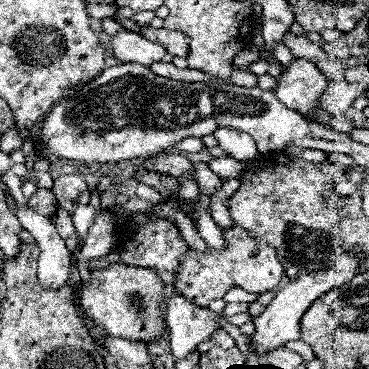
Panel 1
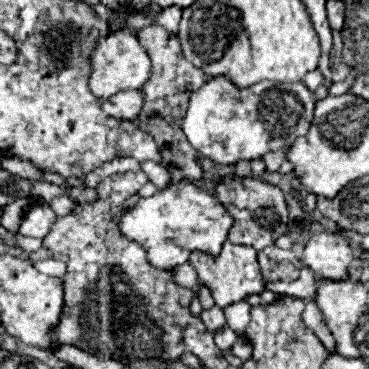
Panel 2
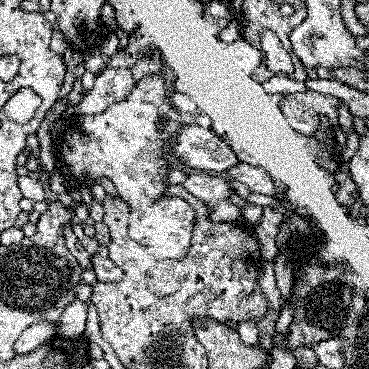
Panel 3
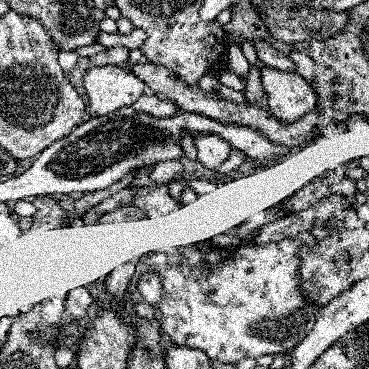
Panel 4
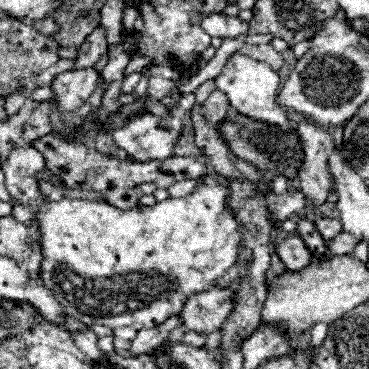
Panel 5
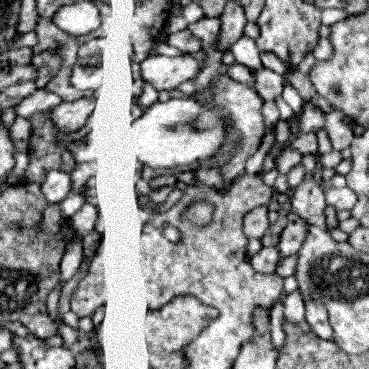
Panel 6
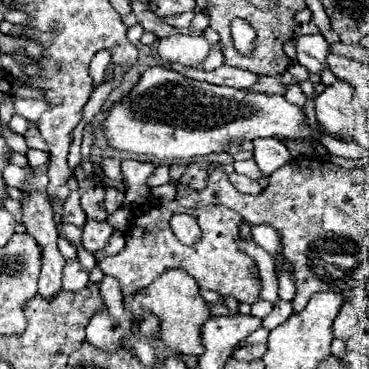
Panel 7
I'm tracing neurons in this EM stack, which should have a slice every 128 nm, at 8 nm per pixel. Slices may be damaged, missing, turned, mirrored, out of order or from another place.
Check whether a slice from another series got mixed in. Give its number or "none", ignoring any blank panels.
2

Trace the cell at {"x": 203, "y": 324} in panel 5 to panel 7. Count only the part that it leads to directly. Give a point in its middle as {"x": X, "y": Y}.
{"x": 220, "y": 335}

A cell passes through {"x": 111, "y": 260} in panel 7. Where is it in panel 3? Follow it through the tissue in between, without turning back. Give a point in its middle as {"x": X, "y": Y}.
{"x": 146, "y": 317}

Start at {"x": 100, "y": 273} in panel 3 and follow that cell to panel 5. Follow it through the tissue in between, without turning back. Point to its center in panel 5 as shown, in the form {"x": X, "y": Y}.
{"x": 291, "y": 251}

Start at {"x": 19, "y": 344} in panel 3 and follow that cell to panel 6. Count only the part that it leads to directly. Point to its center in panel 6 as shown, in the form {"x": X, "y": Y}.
{"x": 315, "y": 314}

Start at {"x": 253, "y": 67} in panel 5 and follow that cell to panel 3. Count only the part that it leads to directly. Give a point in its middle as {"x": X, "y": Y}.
{"x": 243, "y": 57}

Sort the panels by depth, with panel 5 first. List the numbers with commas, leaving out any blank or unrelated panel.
5, 4, 1, 7, 6, 3

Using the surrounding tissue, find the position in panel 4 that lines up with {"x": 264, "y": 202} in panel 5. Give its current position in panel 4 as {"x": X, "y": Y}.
{"x": 91, "y": 203}

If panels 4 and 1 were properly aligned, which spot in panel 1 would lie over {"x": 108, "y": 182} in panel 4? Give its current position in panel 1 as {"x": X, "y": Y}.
{"x": 115, "y": 146}

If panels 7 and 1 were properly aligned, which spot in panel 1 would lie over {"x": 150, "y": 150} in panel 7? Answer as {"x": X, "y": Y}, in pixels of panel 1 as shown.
{"x": 120, "y": 148}

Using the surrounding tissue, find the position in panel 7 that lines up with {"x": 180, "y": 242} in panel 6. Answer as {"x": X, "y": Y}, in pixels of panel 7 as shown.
{"x": 186, "y": 223}

